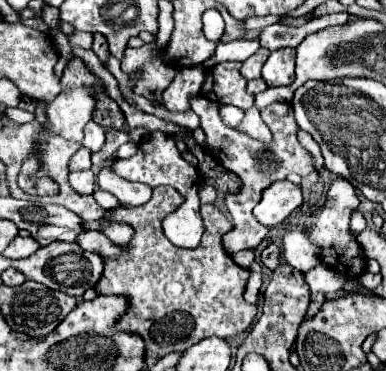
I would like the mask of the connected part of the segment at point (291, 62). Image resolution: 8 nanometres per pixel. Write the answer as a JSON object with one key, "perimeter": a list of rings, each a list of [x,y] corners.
{"perimeter":[[[283,48],[273,52],[263,64],[263,80],[267,86],[289,86],[295,80],[295,50]]]}

